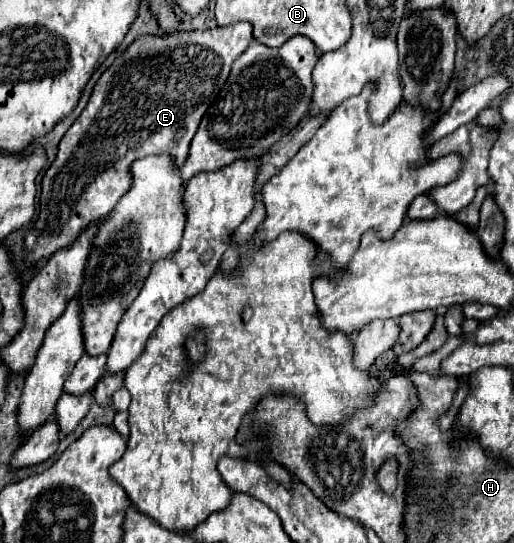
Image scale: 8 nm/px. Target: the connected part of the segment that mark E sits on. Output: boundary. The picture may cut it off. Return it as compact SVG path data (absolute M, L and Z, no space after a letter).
M234 23L230 27L216 27L216 29L208 29L208 31L176 31L176 33L170 33L170 35L142 35L138 37L124 53L122 57L118 57L112 67L108 71L102 73L102 77L98 79L94 91L92 91L92 97L86 105L86 109L82 111L82 115L74 121L74 125L66 131L66 135L62 137L60 145L58 145L58 155L54 159L54 163L50 165L50 169L46 171L46 175L42 177L42 197L40 197L40 215L34 223L34 227L30 231L26 231L24 235L24 261L26 265L36 265L38 261L42 259L48 259L52 253L60 251L60 249L66 249L70 247L76 237L94 221L102 221L104 217L108 217L108 213L114 209L114 205L120 201L120 197L124 193L128 193L130 185L132 185L132 177L130 177L130 165L140 159L140 157L146 157L146 155L158 155L158 153L164 153L164 151L170 151L174 155L174 161L178 167L182 167L186 163L186 157L188 157L188 151L190 151L190 141L192 137L196 135L196 129L202 121L202 115L206 113L206 109L212 105L212 99L216 99L216 95L220 93L224 81L228 79L228 73L230 73L230 67L232 63L248 49L248 45L254 41L254 35L252 35L252 25L250 23Z

